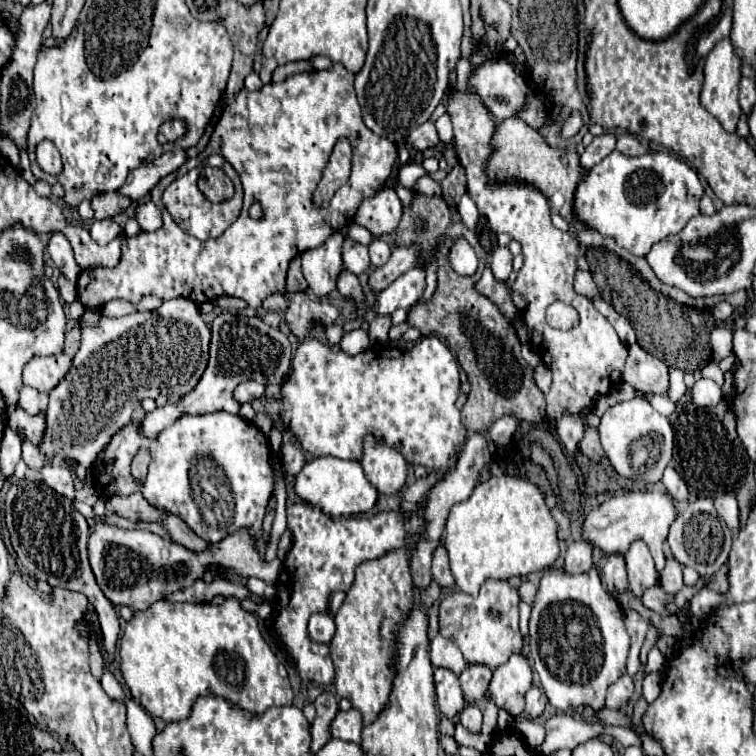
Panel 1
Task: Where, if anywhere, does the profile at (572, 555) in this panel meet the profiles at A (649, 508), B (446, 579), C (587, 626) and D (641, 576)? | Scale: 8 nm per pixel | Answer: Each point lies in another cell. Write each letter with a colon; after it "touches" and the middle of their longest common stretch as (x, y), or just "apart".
A: touches (588, 542)
B: apart
C: touches (576, 573)
D: apart

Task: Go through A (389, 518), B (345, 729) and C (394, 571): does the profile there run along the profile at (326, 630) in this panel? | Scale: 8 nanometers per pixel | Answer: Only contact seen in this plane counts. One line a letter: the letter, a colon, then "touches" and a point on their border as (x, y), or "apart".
A: touches (308, 631)
B: apart
C: touches (334, 629)

